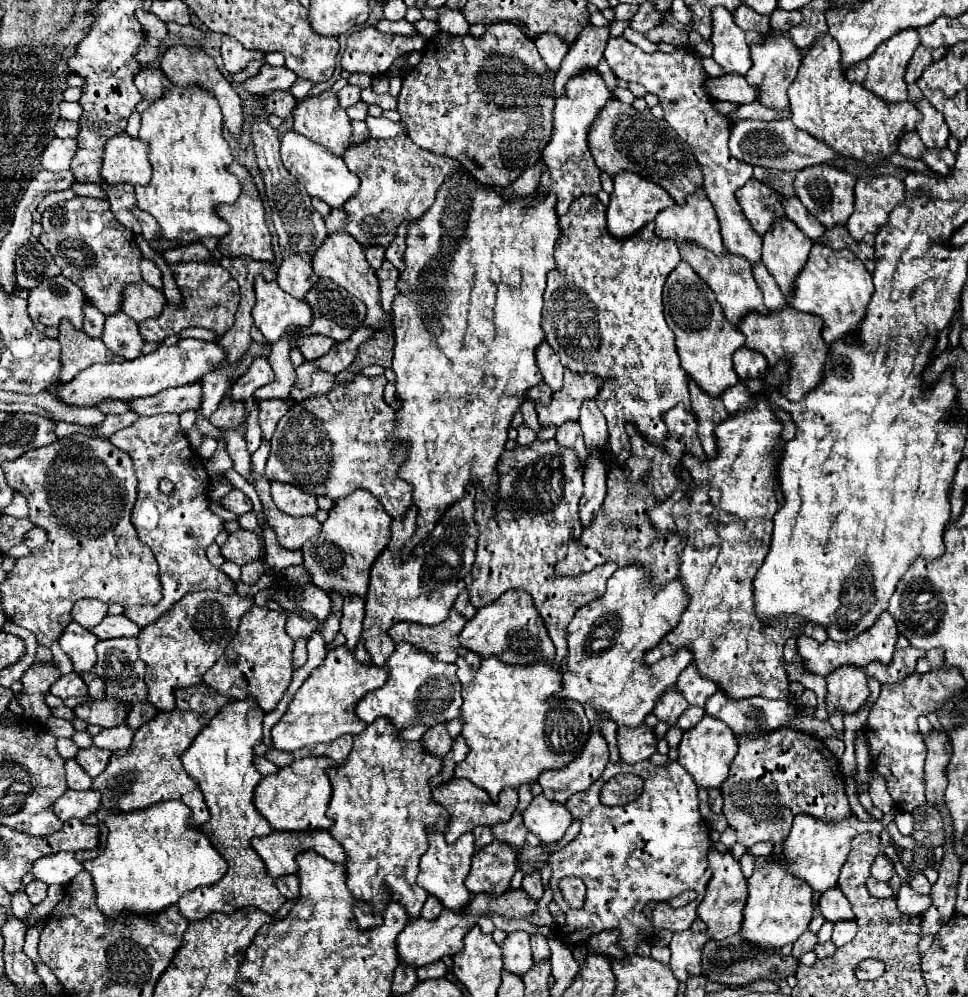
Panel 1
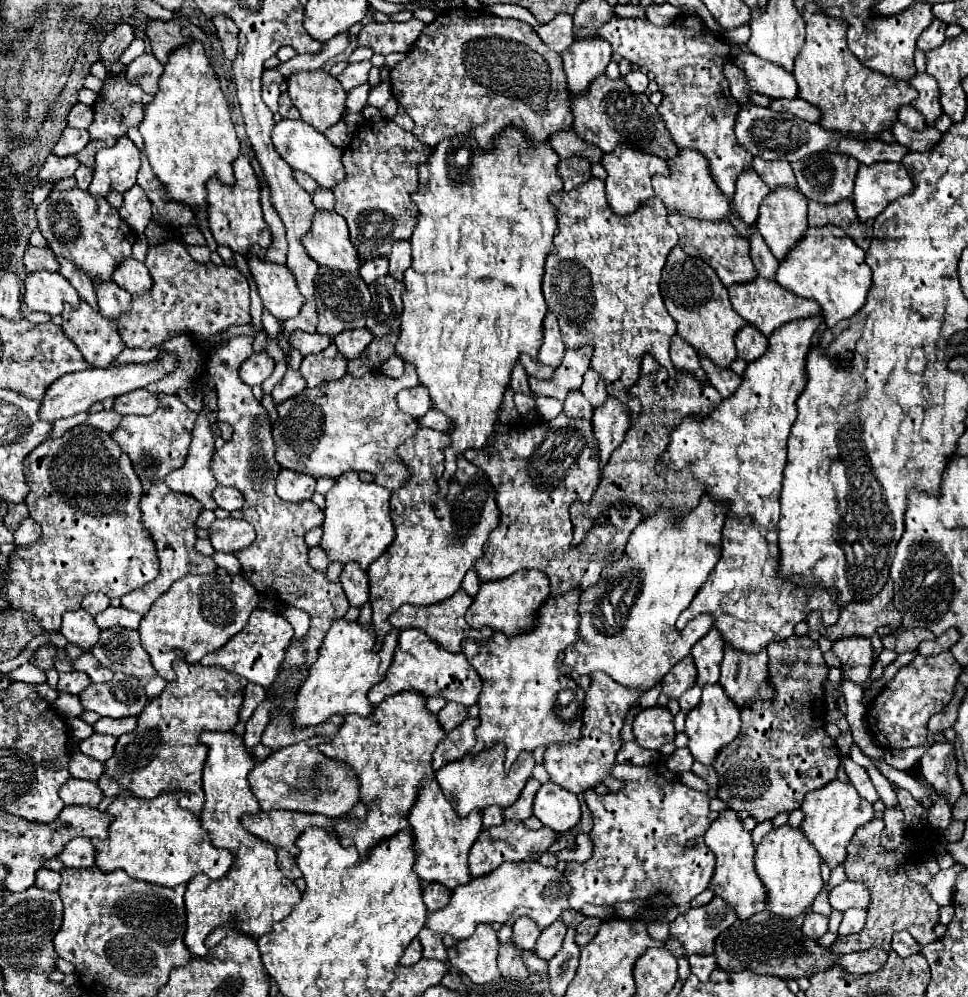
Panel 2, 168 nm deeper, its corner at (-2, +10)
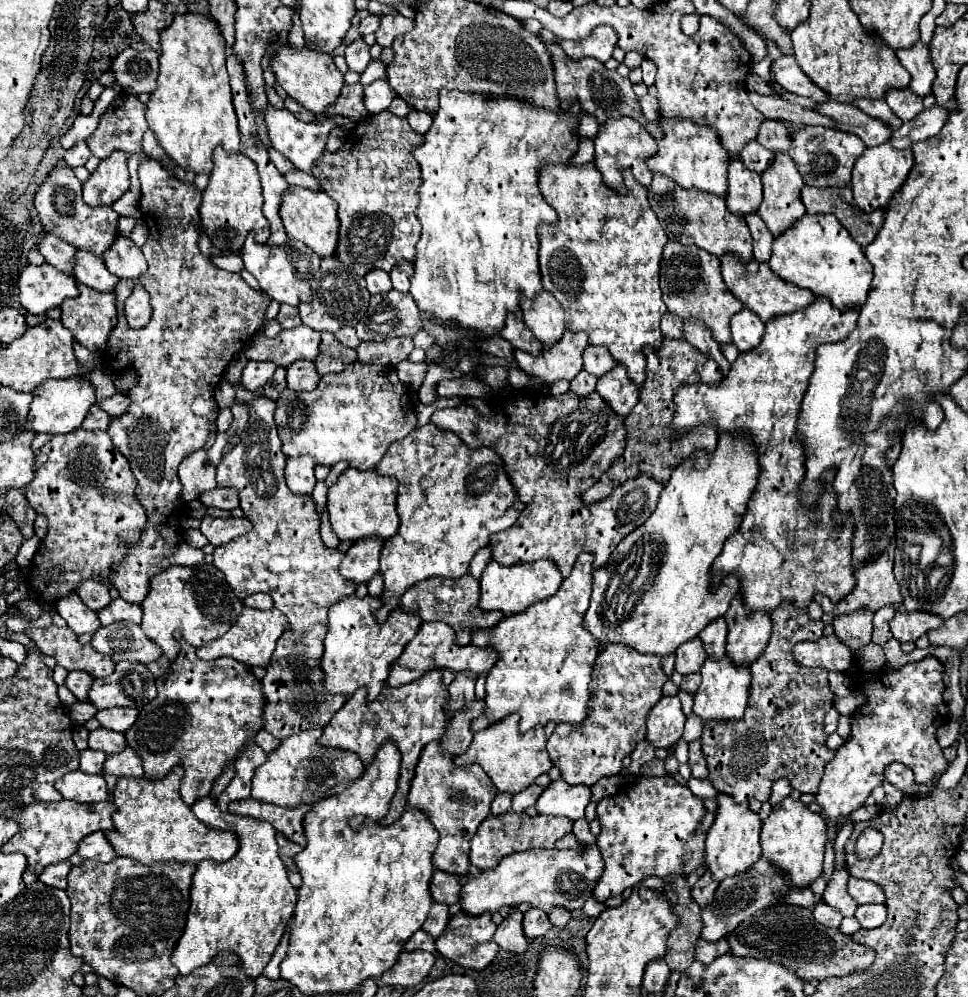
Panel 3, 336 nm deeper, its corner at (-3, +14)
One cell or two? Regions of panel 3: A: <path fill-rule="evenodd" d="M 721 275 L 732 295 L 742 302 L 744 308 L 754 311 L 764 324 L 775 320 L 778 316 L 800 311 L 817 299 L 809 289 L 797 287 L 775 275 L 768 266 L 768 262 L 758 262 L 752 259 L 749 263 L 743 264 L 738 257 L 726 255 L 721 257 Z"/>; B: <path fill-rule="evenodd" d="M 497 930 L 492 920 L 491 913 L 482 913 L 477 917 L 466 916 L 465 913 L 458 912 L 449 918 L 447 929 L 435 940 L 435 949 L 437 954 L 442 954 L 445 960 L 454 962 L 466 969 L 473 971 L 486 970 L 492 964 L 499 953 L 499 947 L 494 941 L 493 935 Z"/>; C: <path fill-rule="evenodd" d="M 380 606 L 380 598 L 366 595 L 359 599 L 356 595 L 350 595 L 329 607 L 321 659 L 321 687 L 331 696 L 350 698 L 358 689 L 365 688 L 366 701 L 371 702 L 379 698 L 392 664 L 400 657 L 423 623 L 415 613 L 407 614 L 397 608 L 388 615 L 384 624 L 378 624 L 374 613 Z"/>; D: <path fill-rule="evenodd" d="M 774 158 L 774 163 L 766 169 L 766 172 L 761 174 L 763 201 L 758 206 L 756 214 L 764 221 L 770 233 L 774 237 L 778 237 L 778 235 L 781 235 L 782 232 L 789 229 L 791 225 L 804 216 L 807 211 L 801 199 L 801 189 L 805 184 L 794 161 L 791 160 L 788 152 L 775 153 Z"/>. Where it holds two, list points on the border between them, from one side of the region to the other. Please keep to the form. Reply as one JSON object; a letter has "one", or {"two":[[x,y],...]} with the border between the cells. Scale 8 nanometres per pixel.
{"A":"one","B":"one","C":"one","D":"one"}

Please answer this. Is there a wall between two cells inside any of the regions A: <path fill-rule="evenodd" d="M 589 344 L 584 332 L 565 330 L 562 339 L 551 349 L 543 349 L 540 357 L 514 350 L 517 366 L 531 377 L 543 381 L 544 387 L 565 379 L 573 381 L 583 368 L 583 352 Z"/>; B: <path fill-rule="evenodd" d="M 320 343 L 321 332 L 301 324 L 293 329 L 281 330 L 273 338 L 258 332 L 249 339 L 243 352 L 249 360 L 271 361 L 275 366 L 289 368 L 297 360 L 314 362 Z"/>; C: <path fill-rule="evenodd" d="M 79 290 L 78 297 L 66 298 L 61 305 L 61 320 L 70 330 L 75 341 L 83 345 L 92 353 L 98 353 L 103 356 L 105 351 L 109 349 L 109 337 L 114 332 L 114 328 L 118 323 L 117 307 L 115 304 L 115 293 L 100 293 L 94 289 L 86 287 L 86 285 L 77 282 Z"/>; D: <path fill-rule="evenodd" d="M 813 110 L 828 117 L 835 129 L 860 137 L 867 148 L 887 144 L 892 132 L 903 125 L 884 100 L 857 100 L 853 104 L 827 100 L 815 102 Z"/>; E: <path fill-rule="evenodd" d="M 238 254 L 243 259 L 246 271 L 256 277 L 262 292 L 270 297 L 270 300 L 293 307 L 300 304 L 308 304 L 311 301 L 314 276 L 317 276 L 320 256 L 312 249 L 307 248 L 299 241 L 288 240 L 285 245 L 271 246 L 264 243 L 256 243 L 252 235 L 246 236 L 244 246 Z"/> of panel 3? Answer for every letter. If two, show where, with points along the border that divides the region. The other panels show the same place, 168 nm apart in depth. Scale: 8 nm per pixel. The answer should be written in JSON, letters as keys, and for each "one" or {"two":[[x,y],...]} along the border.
{"A":"one","B":"one","C":"one","D":{"two":[[855,103],[861,110],[893,130]]},"E":"one"}

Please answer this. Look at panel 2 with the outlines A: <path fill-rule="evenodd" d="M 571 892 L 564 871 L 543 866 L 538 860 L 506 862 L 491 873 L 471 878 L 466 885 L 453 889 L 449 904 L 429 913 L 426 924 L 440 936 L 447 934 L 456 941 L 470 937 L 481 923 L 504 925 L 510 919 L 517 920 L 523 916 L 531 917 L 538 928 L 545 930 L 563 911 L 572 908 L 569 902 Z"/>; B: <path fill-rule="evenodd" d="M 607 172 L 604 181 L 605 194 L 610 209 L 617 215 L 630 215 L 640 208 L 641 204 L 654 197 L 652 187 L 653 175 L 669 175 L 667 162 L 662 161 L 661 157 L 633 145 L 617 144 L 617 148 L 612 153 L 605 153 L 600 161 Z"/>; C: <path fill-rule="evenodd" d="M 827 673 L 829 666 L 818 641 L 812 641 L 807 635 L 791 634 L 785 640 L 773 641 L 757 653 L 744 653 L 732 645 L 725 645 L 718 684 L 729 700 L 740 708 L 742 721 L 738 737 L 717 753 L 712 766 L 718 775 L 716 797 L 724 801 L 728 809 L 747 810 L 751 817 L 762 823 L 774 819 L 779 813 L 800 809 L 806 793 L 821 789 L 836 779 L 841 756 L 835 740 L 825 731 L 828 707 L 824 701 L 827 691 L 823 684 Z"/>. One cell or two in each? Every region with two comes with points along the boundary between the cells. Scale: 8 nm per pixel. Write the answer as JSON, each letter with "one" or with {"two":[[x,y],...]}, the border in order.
{"A":"one","B":"one","C":{"two":[[766,648],[767,677],[774,694],[770,698],[754,698],[740,708]]}}

